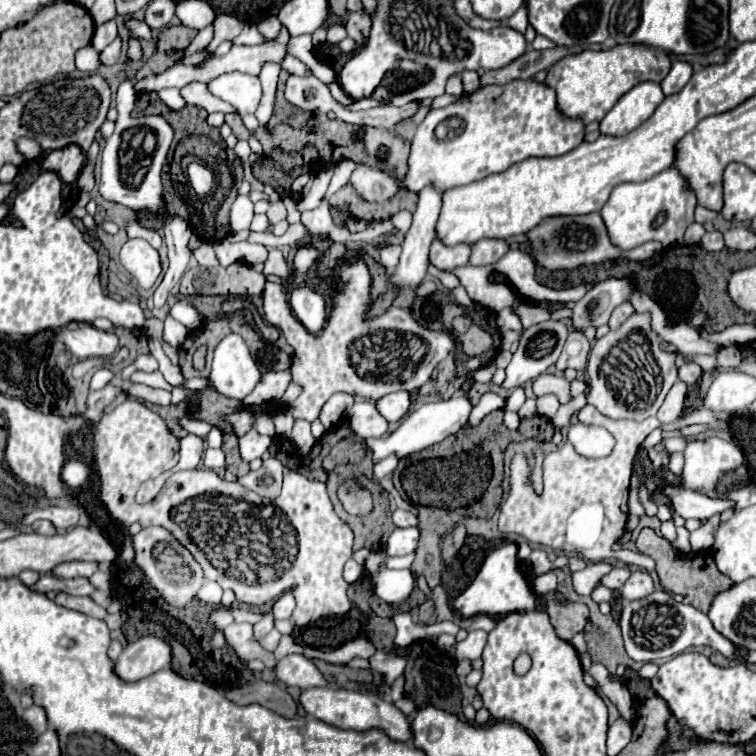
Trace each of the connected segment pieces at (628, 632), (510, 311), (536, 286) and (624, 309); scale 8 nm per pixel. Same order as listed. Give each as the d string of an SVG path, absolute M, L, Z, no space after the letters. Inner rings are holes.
M654 592L642 600L626 602L622 608L618 626L622 630L624 648L626 648L628 656L636 662L656 662L662 658L672 658L672 656L678 656L692 646L710 646L712 650L722 652L726 658L732 658L732 654L734 654L734 644L730 640L726 640L720 632L716 632L716 628L712 626L710 618L704 612L696 610L694 606L682 604L682 602L676 604L668 594L660 594L660 592ZM664 606L668 606L668 612L662 612L662 614L670 616L670 620L674 616L678 616L678 622L672 622L672 624L666 622L664 626L658 626L660 622L646 622L646 624L642 622L642 620L646 620L646 616L650 618L652 614L660 614L658 610L664 610ZM648 608L650 608L650 614L648 614ZM642 612L646 612L646 614L642 614ZM636 614L638 614L638 622L636 622L638 626L632 622L632 620L636 620Z
M510 306L510 308L504 308L498 312L498 328L502 332L506 330L516 330L516 332L522 332L522 324L520 324L520 316L516 314L516 310Z
M510 250L506 252L506 256L502 256L502 260L498 260L496 264L492 264L492 270L502 272L504 276L508 276L508 280L514 284L514 288L536 302L576 302L580 300L588 290L594 286L594 283L585 283L575 287L561 290L546 288L544 284L536 282L534 278L534 262L532 258L522 252L522 250Z
M624 302L624 304L620 304L614 312L612 312L612 318L610 318L610 322L608 322L608 326L614 330L614 328L618 328L630 314L634 312L634 308L632 308L632 304L630 302Z

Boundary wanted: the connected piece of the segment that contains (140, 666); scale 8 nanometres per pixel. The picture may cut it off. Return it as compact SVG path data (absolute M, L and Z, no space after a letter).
M142 636L128 644L114 660L114 674L124 682L138 682L170 666L170 646L156 636Z

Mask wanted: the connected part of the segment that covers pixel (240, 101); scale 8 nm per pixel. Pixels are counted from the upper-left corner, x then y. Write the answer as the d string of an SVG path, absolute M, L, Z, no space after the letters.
M230 72L218 76L208 84L208 90L214 96L222 98L224 102L232 104L240 116L254 114L262 98L260 78L242 72Z

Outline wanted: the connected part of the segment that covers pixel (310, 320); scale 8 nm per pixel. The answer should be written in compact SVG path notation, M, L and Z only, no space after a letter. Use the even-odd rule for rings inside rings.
M300 286L290 290L290 306L294 316L306 326L308 332L318 334L326 322L324 296L310 286Z

